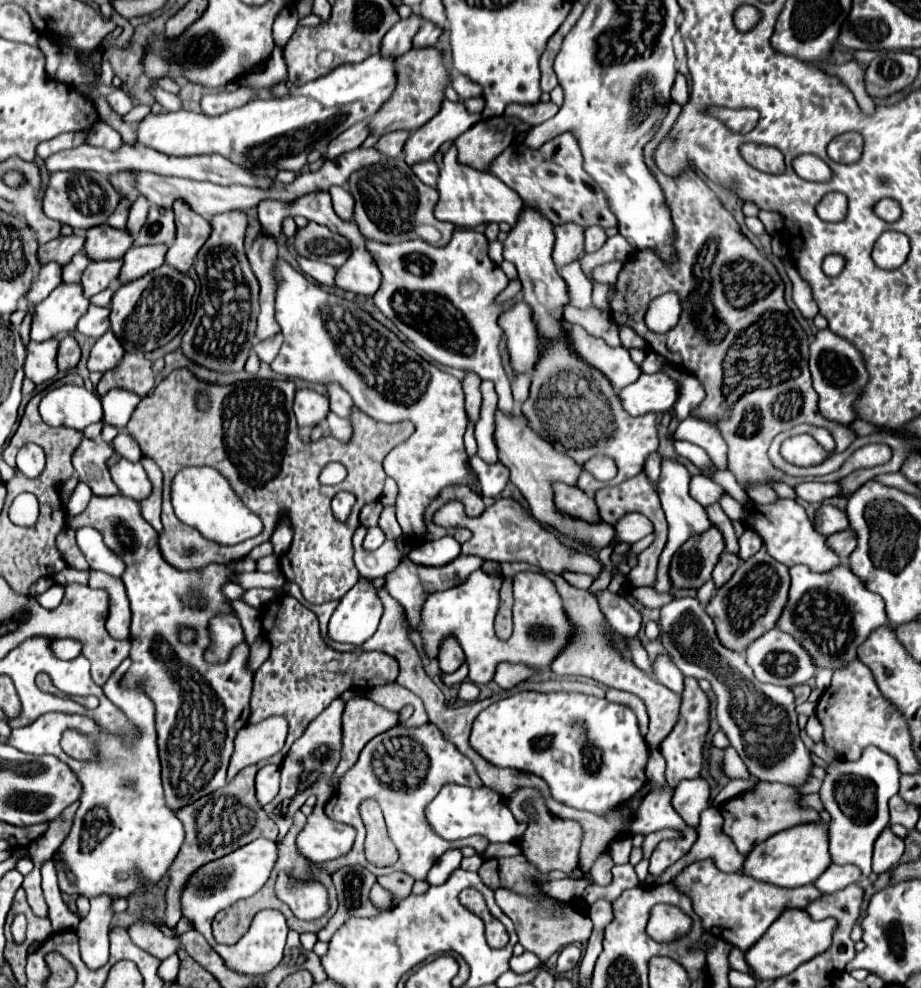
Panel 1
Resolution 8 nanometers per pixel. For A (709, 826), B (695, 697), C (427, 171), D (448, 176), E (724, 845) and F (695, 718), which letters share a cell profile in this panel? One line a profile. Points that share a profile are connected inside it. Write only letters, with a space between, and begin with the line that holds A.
A E
B F
C
D

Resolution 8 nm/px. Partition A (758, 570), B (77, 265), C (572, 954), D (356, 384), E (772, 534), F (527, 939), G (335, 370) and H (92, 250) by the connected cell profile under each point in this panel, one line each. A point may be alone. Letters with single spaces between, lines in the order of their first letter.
A
B
C
D G
E
F
H

